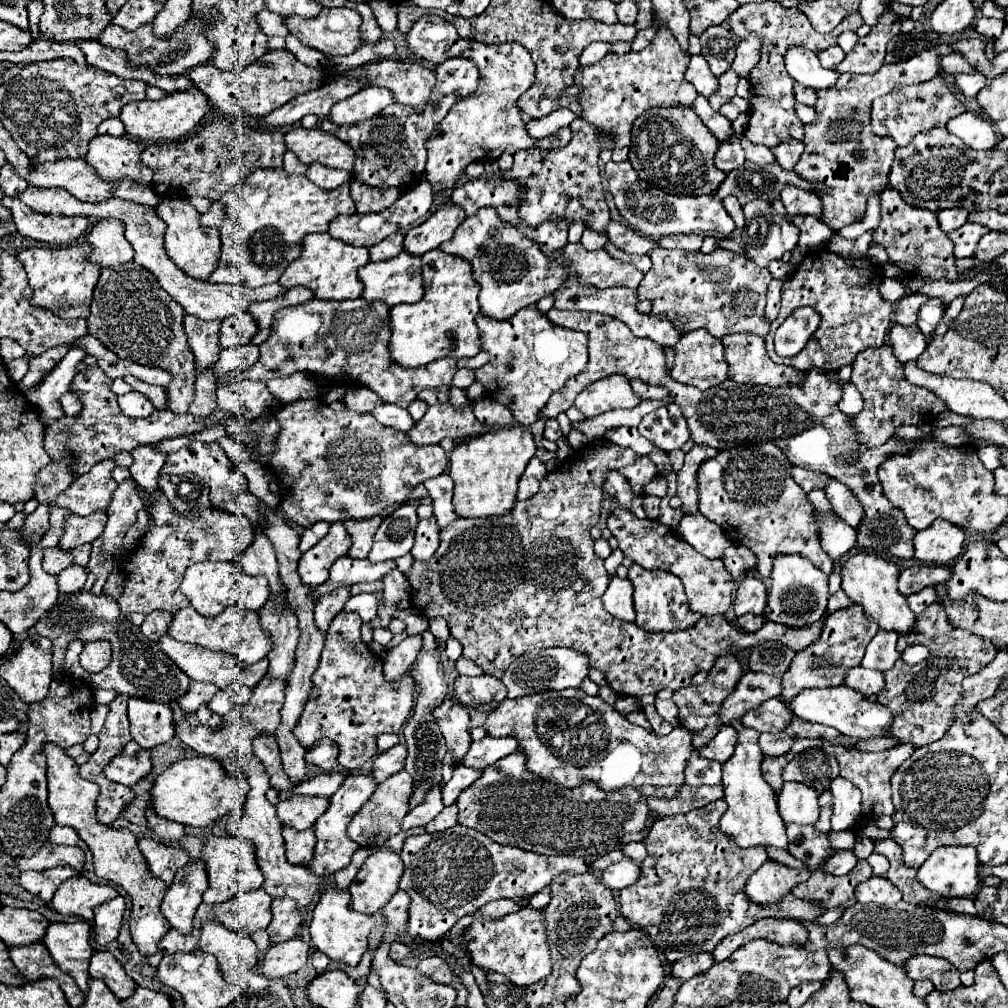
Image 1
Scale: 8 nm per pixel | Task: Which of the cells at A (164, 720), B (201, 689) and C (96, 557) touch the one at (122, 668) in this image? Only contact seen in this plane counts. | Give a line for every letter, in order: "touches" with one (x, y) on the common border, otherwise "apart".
A: touches (149, 700)
B: touches (185, 693)
C: touches (95, 594)

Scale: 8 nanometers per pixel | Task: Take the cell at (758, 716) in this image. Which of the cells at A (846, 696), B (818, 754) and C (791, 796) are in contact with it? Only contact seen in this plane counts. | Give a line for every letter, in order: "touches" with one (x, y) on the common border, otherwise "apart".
A: touches (791, 710)
B: apart
C: apart

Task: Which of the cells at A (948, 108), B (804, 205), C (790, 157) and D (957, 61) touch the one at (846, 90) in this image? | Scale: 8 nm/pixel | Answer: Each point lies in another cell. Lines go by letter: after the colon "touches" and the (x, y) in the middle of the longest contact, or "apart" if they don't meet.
A: touches (883, 95)
B: touches (821, 206)
C: touches (800, 156)
D: touches (940, 60)

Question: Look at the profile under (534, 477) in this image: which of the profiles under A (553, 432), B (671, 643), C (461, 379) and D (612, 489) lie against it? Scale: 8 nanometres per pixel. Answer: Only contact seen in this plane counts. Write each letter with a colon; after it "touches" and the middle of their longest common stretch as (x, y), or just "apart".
A: apart
B: touches (536, 492)
C: apart
D: apart

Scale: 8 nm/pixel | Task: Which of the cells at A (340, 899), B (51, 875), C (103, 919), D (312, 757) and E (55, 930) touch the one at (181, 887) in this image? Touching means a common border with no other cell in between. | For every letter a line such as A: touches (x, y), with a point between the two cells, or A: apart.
A: apart
B: apart
C: apart
D: apart
E: apart

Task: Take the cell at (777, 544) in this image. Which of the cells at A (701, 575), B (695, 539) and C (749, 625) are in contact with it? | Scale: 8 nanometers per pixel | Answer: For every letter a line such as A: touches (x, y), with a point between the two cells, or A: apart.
A: apart
B: touches (718, 525)
C: apart

